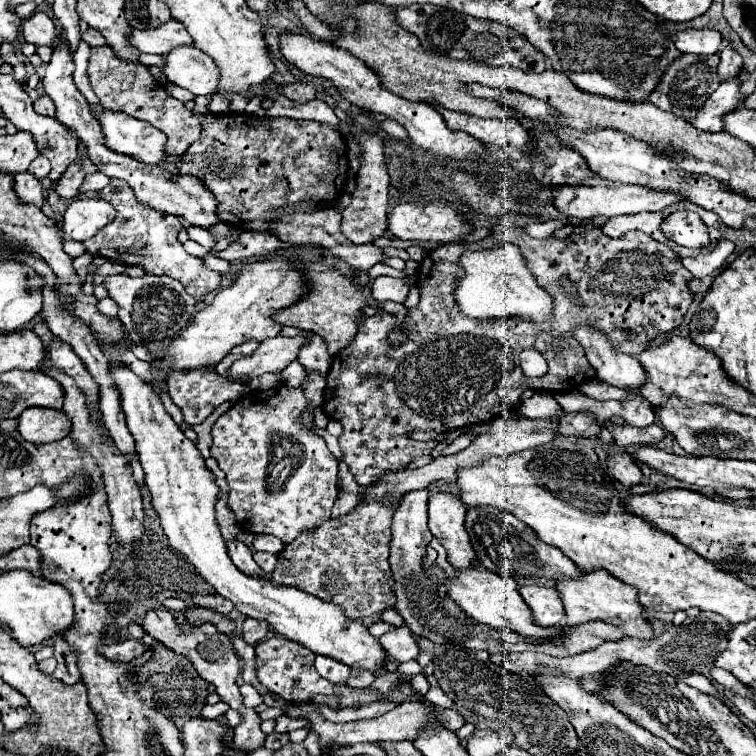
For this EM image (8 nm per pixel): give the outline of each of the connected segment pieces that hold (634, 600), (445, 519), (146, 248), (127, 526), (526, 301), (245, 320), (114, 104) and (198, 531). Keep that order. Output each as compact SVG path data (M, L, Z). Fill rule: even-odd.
M580 570L582 576L576 576L570 580L568 576L558 576L554 580L556 590L562 598L564 610L566 610L566 622L572 624L584 624L590 620L606 620L612 624L618 624L626 636L636 636L636 638L652 638L652 626L648 624L642 606L638 602L638 590L630 584L624 584L622 580L610 576L606 570L594 570L586 572Z
M436 492L428 498L428 516L430 532L446 548L448 562L458 570L472 566L476 554L464 528L466 506L462 504L462 500L458 500L458 496L450 492Z
M112 178L110 184L104 190L100 190L98 196L114 204L114 208L118 210L118 216L106 228L98 230L94 238L84 242L88 252L92 252L94 256L108 258L112 262L138 264L144 268L146 274L158 274L158 276L164 274L164 276L176 278L186 288L186 292L194 298L202 298L206 292L212 292L218 288L222 276L218 272L208 270L202 258L190 256L178 242L176 236L182 230L182 222L178 216L154 212L154 208L146 208L146 204L138 204L128 184L118 178Z
M46 358L42 368L42 372L46 372L48 376L56 378L60 382L60 386L64 388L64 412L72 422L72 432L70 438L74 440L78 450L86 450L94 460L96 466L102 472L102 480L104 480L104 490L108 494L108 510L110 510L110 526L112 526L112 534L116 536L120 546L128 546L136 540L142 538L144 534L144 510L142 510L142 496L140 496L140 488L136 486L134 478L132 478L132 468L126 462L126 458L122 456L122 452L118 452L118 448L114 446L114 442L110 440L110 434L106 434L106 428L102 424L94 424L90 420L90 412L84 404L84 396L80 392L80 388L74 384L74 380L70 376L64 376L64 372L58 372L52 368L50 360Z
M506 242L482 250L466 248L458 260L458 266L464 270L464 276L454 284L454 300L464 316L478 320L520 316L530 322L544 322L552 316L554 298L536 284L534 274L516 244Z
M274 258L274 260L262 260L248 264L238 278L224 290L220 290L212 304L208 304L202 312L196 314L194 322L172 340L172 344L158 354L160 362L160 380L166 378L172 370L190 370L190 368L202 368L206 364L216 366L232 346L242 344L246 340L266 340L270 336L280 334L280 324L272 320L272 312L292 306L302 294L306 286L302 280L302 274L294 264L290 264L286 258Z
M110 46L92 48L90 54L90 84L104 108L122 110L138 120L146 120L158 130L166 134L166 154L180 156L198 136L200 136L200 120L192 116L190 110L184 108L184 104L176 98L172 98L148 72L146 66L124 62L116 58L114 50Z
M110 362L108 372L118 386L126 426L136 440L138 458L146 472L146 486L152 494L154 510L160 516L160 524L170 544L178 552L182 552L194 564L198 574L208 584L212 584L220 596L228 598L244 616L268 622L274 632L306 646L314 654L332 656L348 666L376 672L384 664L386 652L380 642L366 630L364 624L346 618L342 608L332 602L314 598L298 588L284 588L272 584L268 578L262 576L248 576L234 566L216 522L214 506L220 488L216 484L214 474L206 468L200 450L192 440L182 434L178 424L164 410L160 396L150 384L136 376L126 364Z

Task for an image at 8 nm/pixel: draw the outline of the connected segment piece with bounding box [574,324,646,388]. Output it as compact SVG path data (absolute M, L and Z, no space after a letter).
M590 324L574 328L574 338L584 346L588 362L596 370L596 378L618 388L640 388L646 374L634 356L628 356L612 346L610 338Z

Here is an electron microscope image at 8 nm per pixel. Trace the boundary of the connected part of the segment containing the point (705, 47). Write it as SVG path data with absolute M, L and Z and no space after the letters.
M690 28L680 30L676 34L676 48L680 52L692 52L692 54L716 54L720 50L720 32L714 32L710 28Z

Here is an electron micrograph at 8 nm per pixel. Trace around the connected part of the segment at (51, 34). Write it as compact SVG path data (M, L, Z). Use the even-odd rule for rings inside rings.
M36 12L30 18L26 18L22 24L22 32L24 40L36 46L54 46L58 40L58 30L52 18L46 16L44 12Z

